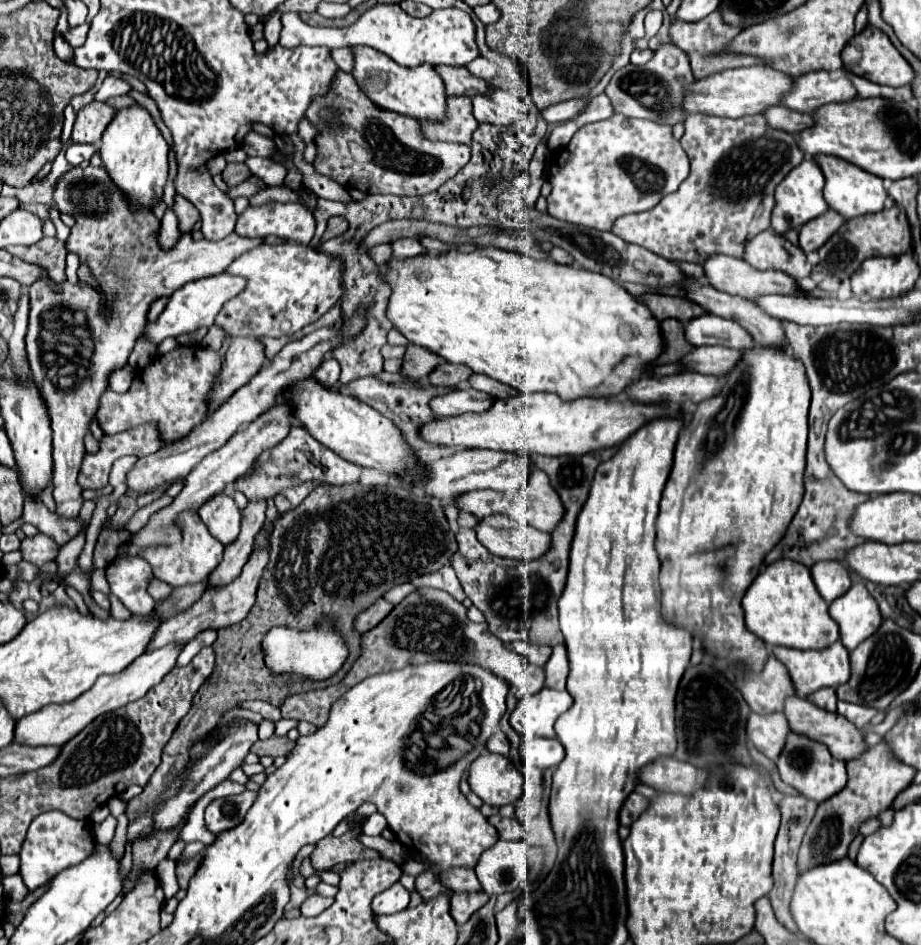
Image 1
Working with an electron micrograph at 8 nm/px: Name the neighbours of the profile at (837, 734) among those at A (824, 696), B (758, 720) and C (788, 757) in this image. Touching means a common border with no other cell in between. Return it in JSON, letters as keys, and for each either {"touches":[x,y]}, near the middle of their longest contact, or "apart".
{"A":{"touches":[819,706]},"B":{"touches":[786,719]},"C":{"touches":[820,742]}}

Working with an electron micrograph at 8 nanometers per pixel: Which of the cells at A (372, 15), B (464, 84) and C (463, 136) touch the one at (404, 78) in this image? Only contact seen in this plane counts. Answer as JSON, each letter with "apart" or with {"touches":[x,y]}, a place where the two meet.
{"A":{"touches":[391,56]},"B":{"touches":[442,80]},"C":{"touches":[436,119]}}

